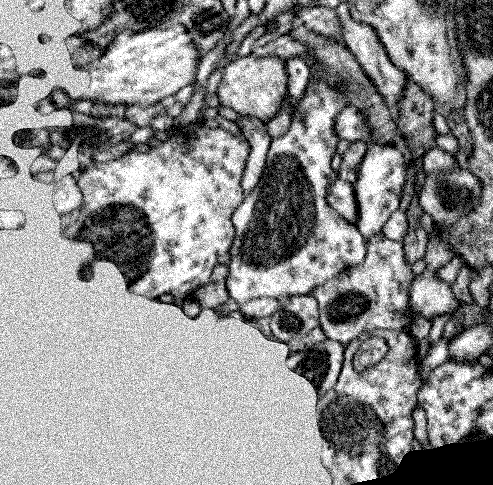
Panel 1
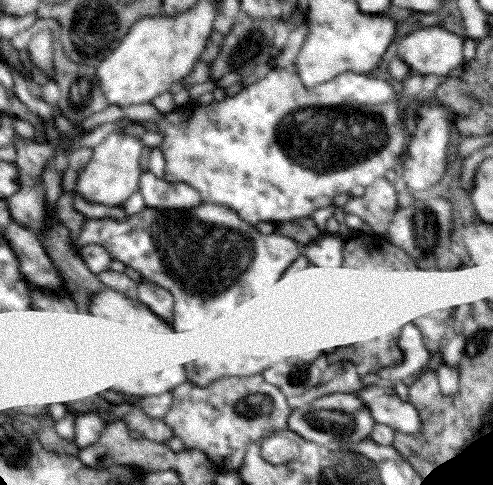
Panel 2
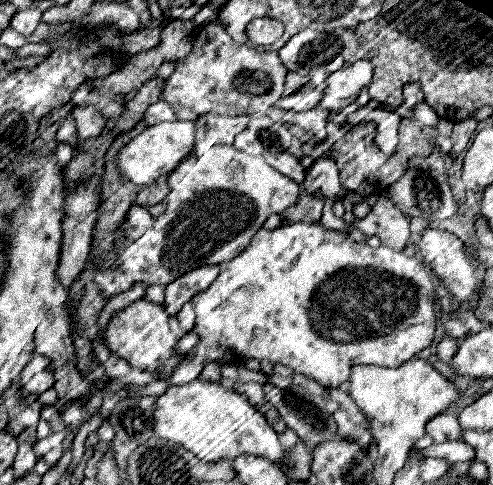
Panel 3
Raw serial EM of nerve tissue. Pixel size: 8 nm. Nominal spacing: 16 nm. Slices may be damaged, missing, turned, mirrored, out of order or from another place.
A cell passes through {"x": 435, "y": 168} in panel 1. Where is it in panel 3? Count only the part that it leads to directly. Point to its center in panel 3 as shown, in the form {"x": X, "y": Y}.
{"x": 91, "y": 119}

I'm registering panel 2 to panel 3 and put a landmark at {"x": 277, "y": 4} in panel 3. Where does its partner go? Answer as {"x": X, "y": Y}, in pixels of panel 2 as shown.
{"x": 299, "y": 473}

